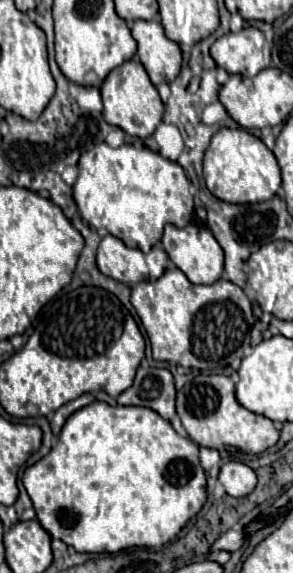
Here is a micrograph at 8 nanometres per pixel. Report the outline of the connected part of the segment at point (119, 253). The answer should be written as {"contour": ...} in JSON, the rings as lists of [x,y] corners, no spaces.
{"contour":[[[107,234],[97,248],[99,270],[105,276],[129,286],[159,279],[166,270],[167,261],[168,255],[156,246],[143,253],[137,248],[127,248],[111,234]]]}

